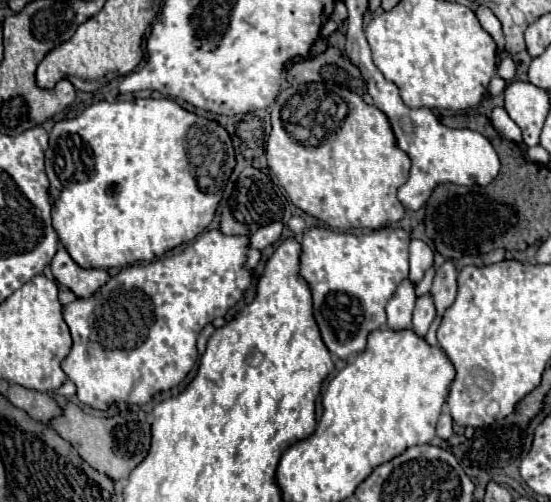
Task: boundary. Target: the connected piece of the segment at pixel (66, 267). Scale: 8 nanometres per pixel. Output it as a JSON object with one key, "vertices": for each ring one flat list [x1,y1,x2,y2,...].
{"vertices":[[58,248,50,268,56,282,70,288,78,298,90,298,110,280,110,274,106,270,80,268,64,248]]}

